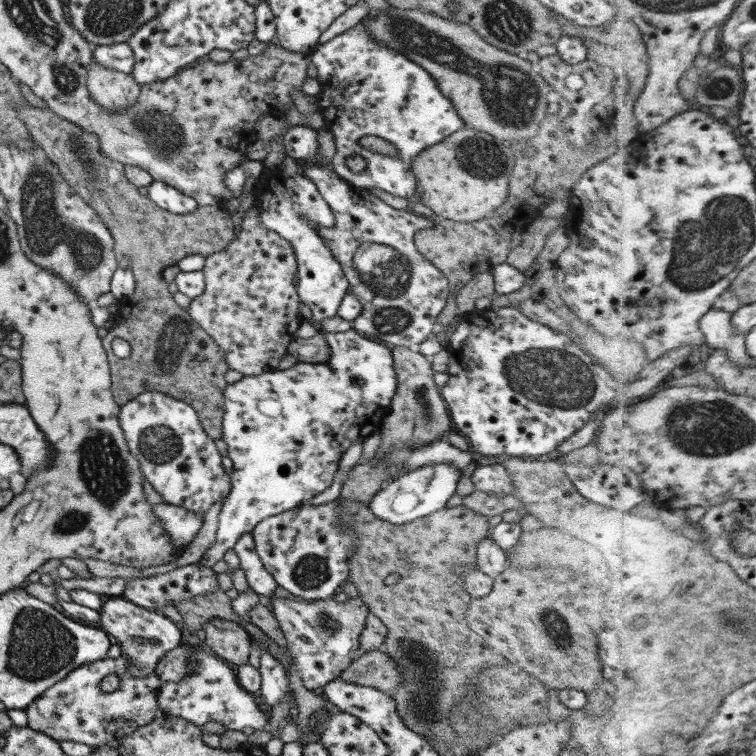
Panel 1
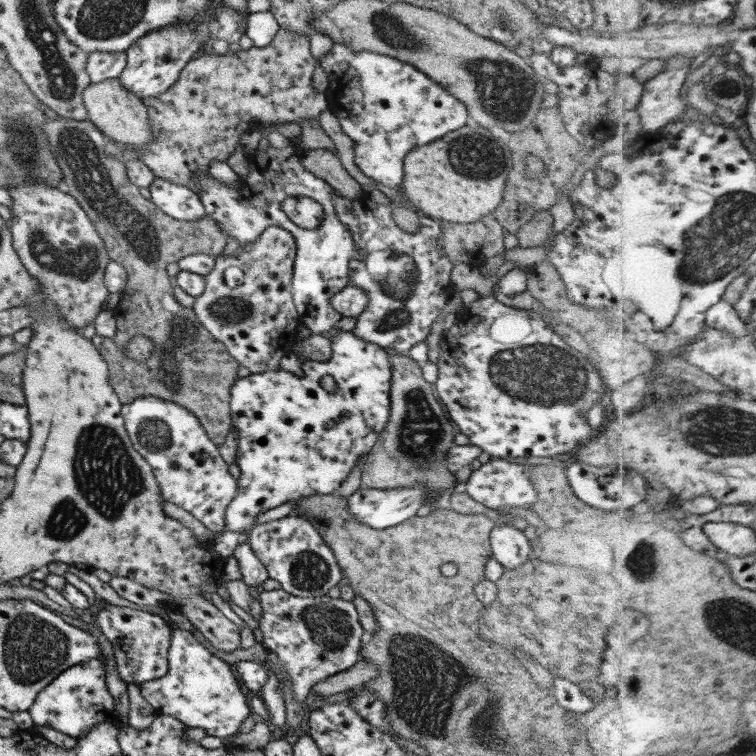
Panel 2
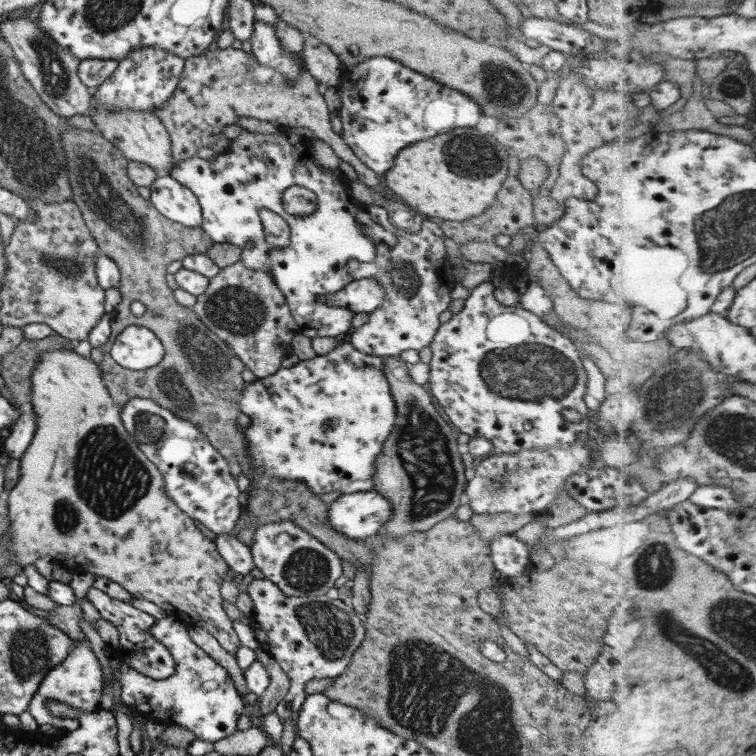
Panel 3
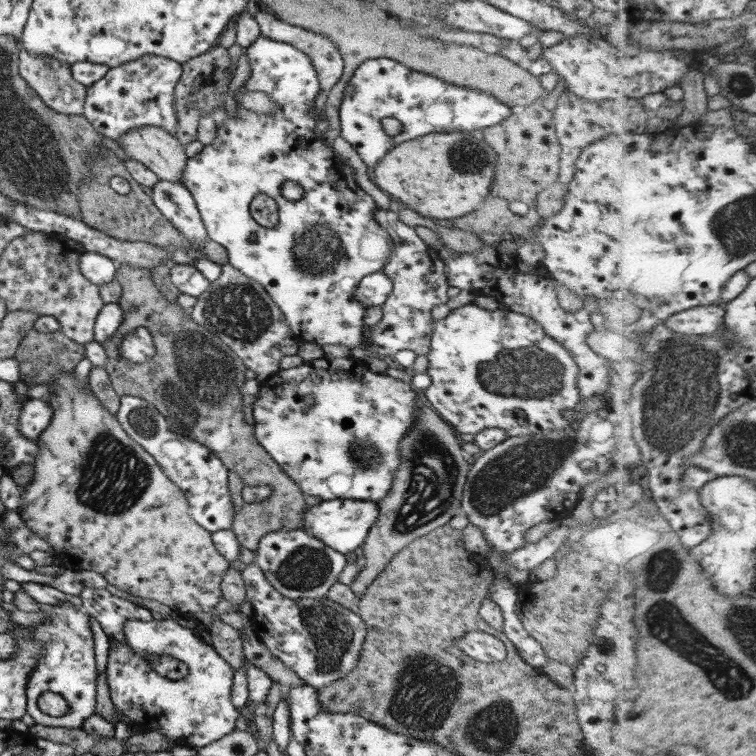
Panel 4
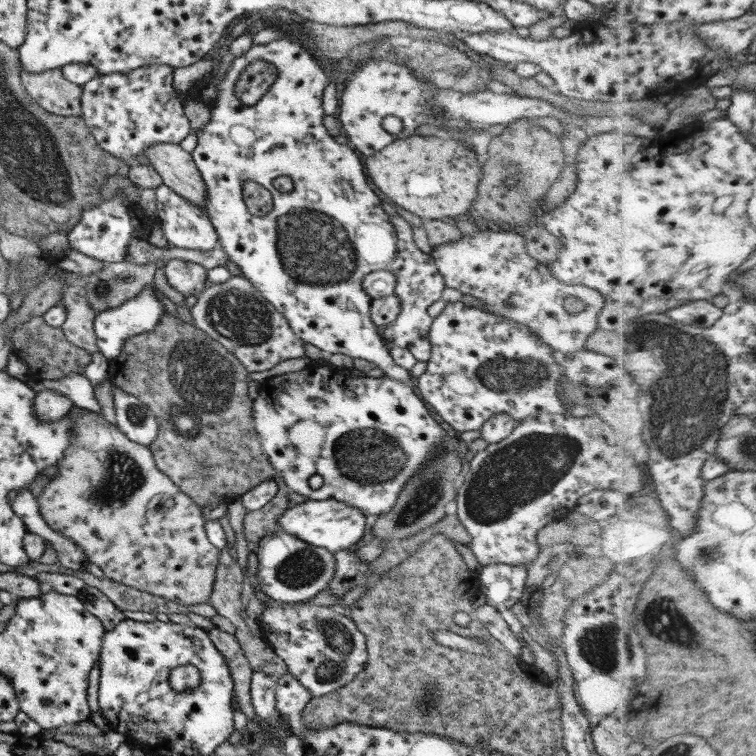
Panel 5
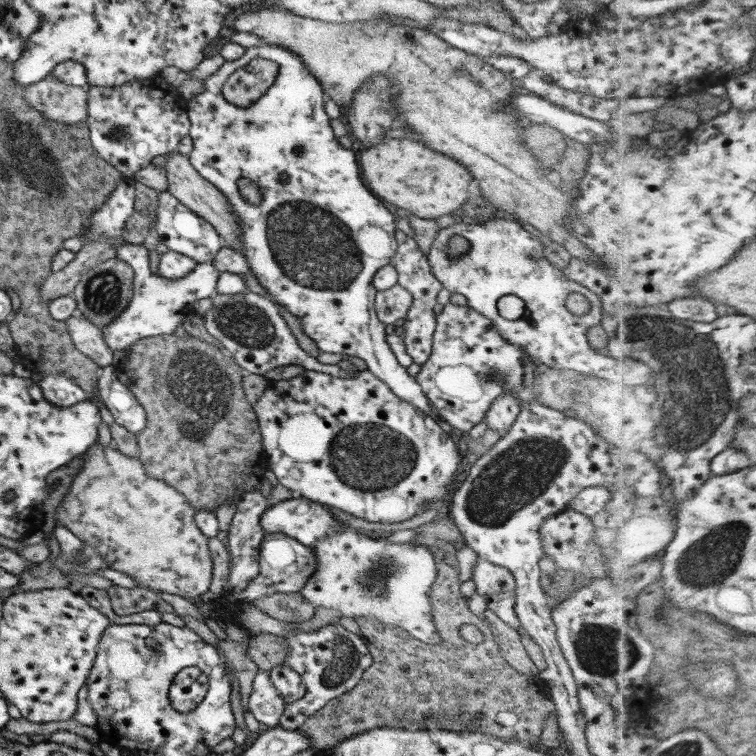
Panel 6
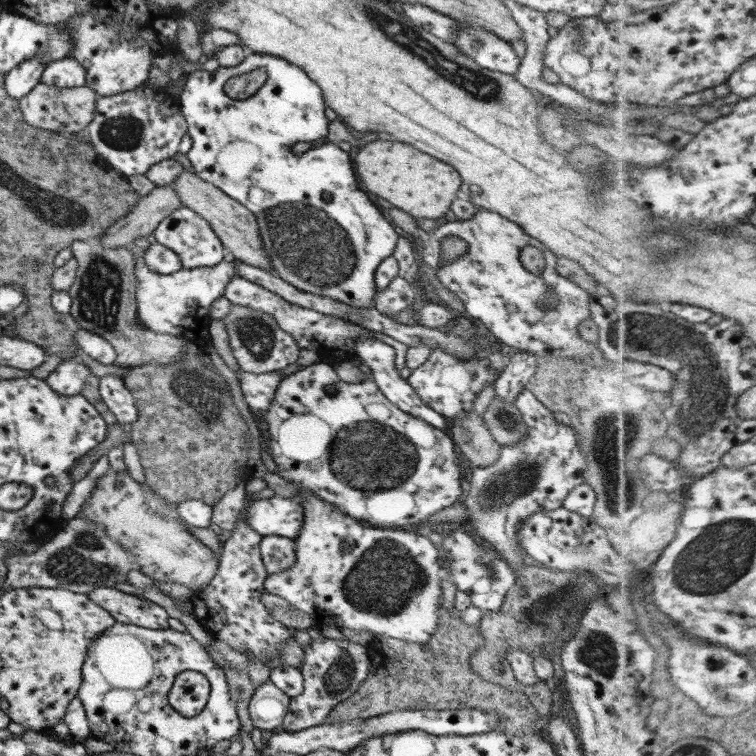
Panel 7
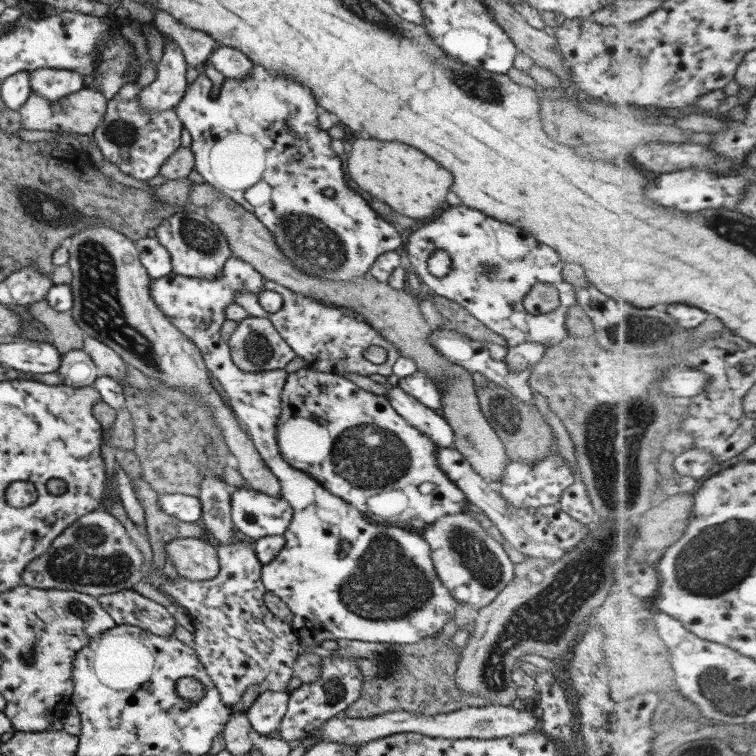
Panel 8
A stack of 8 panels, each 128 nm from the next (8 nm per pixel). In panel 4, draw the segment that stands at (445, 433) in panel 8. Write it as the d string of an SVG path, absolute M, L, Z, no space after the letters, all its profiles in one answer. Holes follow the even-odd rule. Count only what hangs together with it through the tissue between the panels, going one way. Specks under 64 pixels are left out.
M260 36L251 46L244 50L248 55L250 66L252 69L250 78L247 83L238 91L236 97L243 95L244 91L264 91L271 96L271 103L274 104L274 113L270 115L258 115L249 109L244 109L244 106L238 105L236 100L237 116L234 119L228 117L228 123L217 128L218 135L214 139L212 145L206 145L196 156L187 158L185 170L181 182L192 193L195 203L197 204L201 219L207 230L207 235L215 243L220 244L226 248L228 252L229 263L232 267L237 268L244 276L259 282L265 291L274 299L274 302L280 307L280 310L285 314L286 320L293 330L293 333L309 343L314 343L320 346L325 344L344 345L350 350L355 348L367 347L369 343L369 335L367 334L368 326L363 323L363 316L365 315L366 306L353 296L357 284L360 279L372 273L382 271L385 264L394 256L394 243L391 241L390 235L385 228L382 228L373 218L374 212L378 210L374 199L370 197L359 185L356 183L356 177L349 165L346 165L336 153L332 146L325 144L324 138L314 131L314 125L317 116L312 115L312 110L315 109L315 98L320 92L321 86L318 82L317 72L314 70L310 57L306 56L304 52L296 49L293 45L270 40L264 36ZM286 181L292 181L302 186L305 190L305 195L296 202L290 202L281 195L282 185ZM257 194L266 194L276 201L279 223L274 228L266 228L260 223L257 223L251 215L249 206L255 199Z

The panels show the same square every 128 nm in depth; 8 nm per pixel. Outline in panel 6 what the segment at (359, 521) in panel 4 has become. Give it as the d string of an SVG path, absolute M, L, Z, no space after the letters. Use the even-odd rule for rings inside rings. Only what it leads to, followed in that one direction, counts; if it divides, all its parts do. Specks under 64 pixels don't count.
M297 495L266 508L259 523L266 533L285 535L309 547L343 526L326 505Z

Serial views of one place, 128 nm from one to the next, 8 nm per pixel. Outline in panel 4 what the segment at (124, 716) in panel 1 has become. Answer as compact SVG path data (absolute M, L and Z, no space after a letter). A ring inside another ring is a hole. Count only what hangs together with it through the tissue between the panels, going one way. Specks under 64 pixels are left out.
M68 601L42 606L42 611L47 614L47 618L41 624L26 626L29 633L43 644L38 664L27 682L27 713L32 716L35 724L80 729L86 718L92 716L96 710L96 678L99 673L94 657L94 635L88 621L90 616ZM48 691L61 694L66 699L69 706L64 716L44 713L39 709L38 698Z

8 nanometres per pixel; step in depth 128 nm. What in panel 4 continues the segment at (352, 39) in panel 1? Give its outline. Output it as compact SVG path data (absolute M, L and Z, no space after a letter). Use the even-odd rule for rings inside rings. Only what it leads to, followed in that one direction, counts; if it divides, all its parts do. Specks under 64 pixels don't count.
M373 58L364 61L356 68L343 92L338 116L341 136L351 144L370 169L374 169L380 159L384 158L391 148L401 142L430 133L478 131L486 128L486 126L494 126L494 124L502 122L512 114L510 107L486 92L444 82L436 76L418 72L390 58ZM384 118L395 118L400 121L402 132L395 136L386 134L386 130L382 127Z

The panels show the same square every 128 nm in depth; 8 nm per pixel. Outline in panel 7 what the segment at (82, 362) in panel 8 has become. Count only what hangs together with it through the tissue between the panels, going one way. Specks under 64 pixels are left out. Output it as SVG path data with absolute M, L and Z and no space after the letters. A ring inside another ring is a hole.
M80 359L63 360L45 381L54 392L64 396L76 396L84 388L90 373L90 368Z

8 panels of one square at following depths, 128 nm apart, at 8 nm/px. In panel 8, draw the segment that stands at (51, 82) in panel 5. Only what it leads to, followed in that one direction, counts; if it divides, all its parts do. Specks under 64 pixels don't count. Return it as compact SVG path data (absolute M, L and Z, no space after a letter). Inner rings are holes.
M82 87L71 95L63 96L56 103L50 101L32 91L27 102L18 111L22 128L26 128L26 130L50 130L52 132L63 130L63 132L91 135L108 112L109 99L100 91L88 87Z

